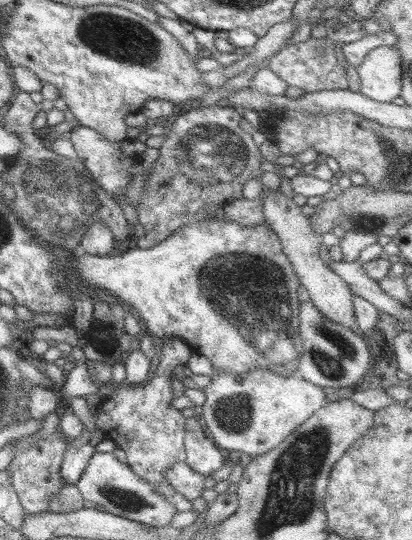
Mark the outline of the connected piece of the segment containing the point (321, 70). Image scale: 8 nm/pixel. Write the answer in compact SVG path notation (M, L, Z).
M308 38L302 43L289 44L269 57L267 68L287 86L296 87L305 93L324 90L348 90L344 69L335 57L335 49L327 41Z

